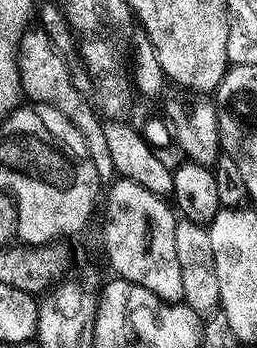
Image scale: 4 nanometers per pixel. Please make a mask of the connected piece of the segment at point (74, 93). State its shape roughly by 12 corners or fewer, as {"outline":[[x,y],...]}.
{"outline":[[43,28],[19,40],[23,96],[52,104],[93,166],[115,172],[104,121]]}

